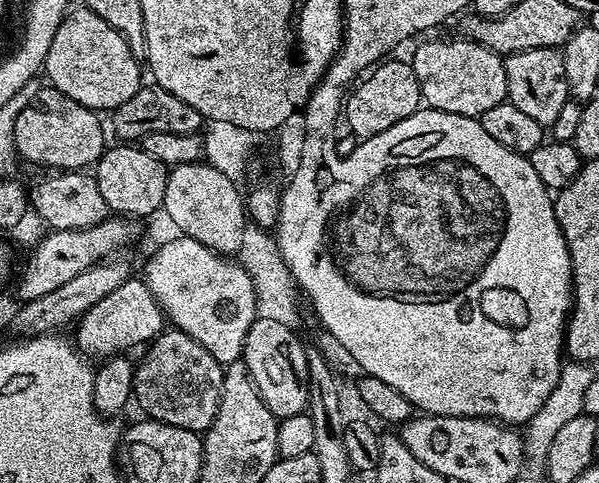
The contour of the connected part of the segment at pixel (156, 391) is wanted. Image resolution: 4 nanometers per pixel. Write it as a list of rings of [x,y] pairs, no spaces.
[[[166,329],[144,348],[145,356],[136,364],[133,373],[133,399],[145,410],[148,418],[156,423],[175,425],[179,429],[187,429],[204,433],[215,421],[215,413],[219,413],[219,397],[223,393],[223,377],[225,368],[215,361],[199,341],[192,339],[187,333],[176,329]]]

